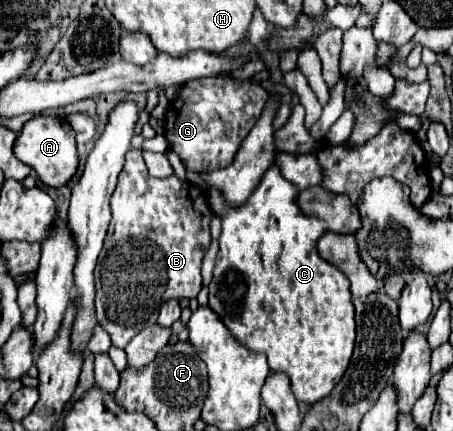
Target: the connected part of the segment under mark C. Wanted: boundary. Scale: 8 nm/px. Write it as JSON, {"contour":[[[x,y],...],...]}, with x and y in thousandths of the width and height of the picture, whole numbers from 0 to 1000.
{"contour":[[[603,378],[581,415],[572,420],[572,429],[563,434],[563,443],[554,448],[554,457],[523,480],[506,480],[492,499],[492,536],[483,550],[483,592],[479,592],[479,615],[475,615],[475,633],[470,633],[470,652],[461,657],[461,712],[488,735],[488,745],[497,749],[497,759],[550,810],[558,814],[585,814],[589,833],[594,833],[594,852],[598,861],[629,861],[642,879],[642,903],[656,921],[656,930],[673,930],[673,935],[700,935],[709,926],[717,926],[735,898],[748,889],[753,870],[762,865],[775,819],[779,819],[779,796],[784,796],[784,740],[779,740],[779,703],[775,703],[775,675],[770,675],[770,647],[726,606],[709,601],[704,582],[700,582],[700,559],[709,555],[709,545],[722,536],[717,517],[700,503],[682,503],[673,499],[660,480],[656,480],[656,434],[647,425],[638,425],[634,415],[625,415],[616,387]]]}

